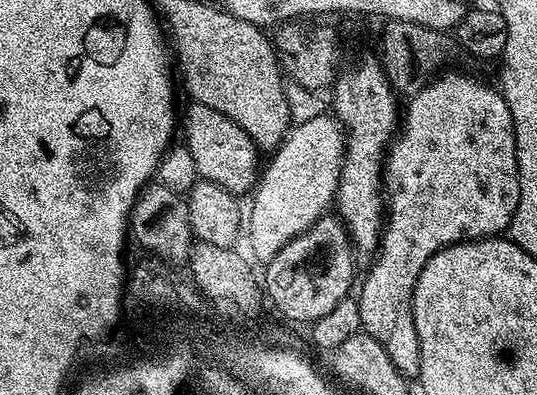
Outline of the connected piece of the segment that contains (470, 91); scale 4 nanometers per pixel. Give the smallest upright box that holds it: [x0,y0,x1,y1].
[358,72,521,378]

